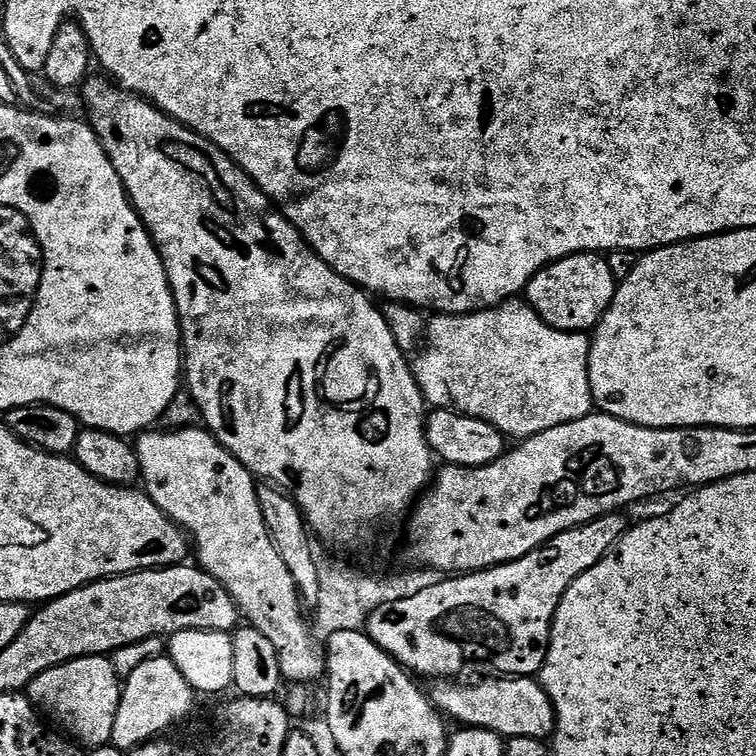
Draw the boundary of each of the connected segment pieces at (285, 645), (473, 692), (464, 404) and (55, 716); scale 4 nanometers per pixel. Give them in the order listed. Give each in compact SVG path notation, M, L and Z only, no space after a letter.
M200 426L141 432L135 437L134 447L138 454L143 491L156 503L158 510L162 510L162 514L184 529L194 545L194 556L196 552L200 559L197 560L199 567L226 586L230 598L234 598L240 608L241 617L256 628L258 634L274 642L274 650L278 650L281 677L285 681L293 680L296 684L306 684L312 678L323 677L326 672L325 649L321 641L319 644L312 638L304 618L306 609L300 602L294 578L290 578L286 562L282 562L278 550L274 550L274 542L270 542L266 522L262 522L262 506L258 506L258 484L248 468L242 466L234 454L226 451L211 432Z
M514 676L511 678L492 678L496 680L484 680L481 684L460 684L464 682L436 682L430 688L430 699L437 712L443 714L449 721L457 720L457 725L466 728L481 728L496 732L505 738L517 736L518 738L538 738L547 741L556 730L556 711L552 705L552 699L546 694L546 690L539 679L531 676Z
M513 298L505 304L496 304L493 308L482 308L479 312L463 312L453 316L433 315L427 321L426 339L419 351L415 353L411 366L425 401L433 409L449 408L451 412L460 412L464 416L478 418L482 422L490 422L490 426L498 429L504 437L512 439L513 436L513 441L519 442L521 440L529 440L534 434L542 434L546 430L554 430L554 426L562 426L566 422L582 418L593 411L590 374L588 373L591 345L592 342L588 332L563 332L558 330L554 326L547 324L523 299Z
M87 656L38 674L29 682L26 695L53 725L61 724L56 726L73 741L99 746L109 743L114 734L121 687L121 677L116 675L116 667L108 656Z

